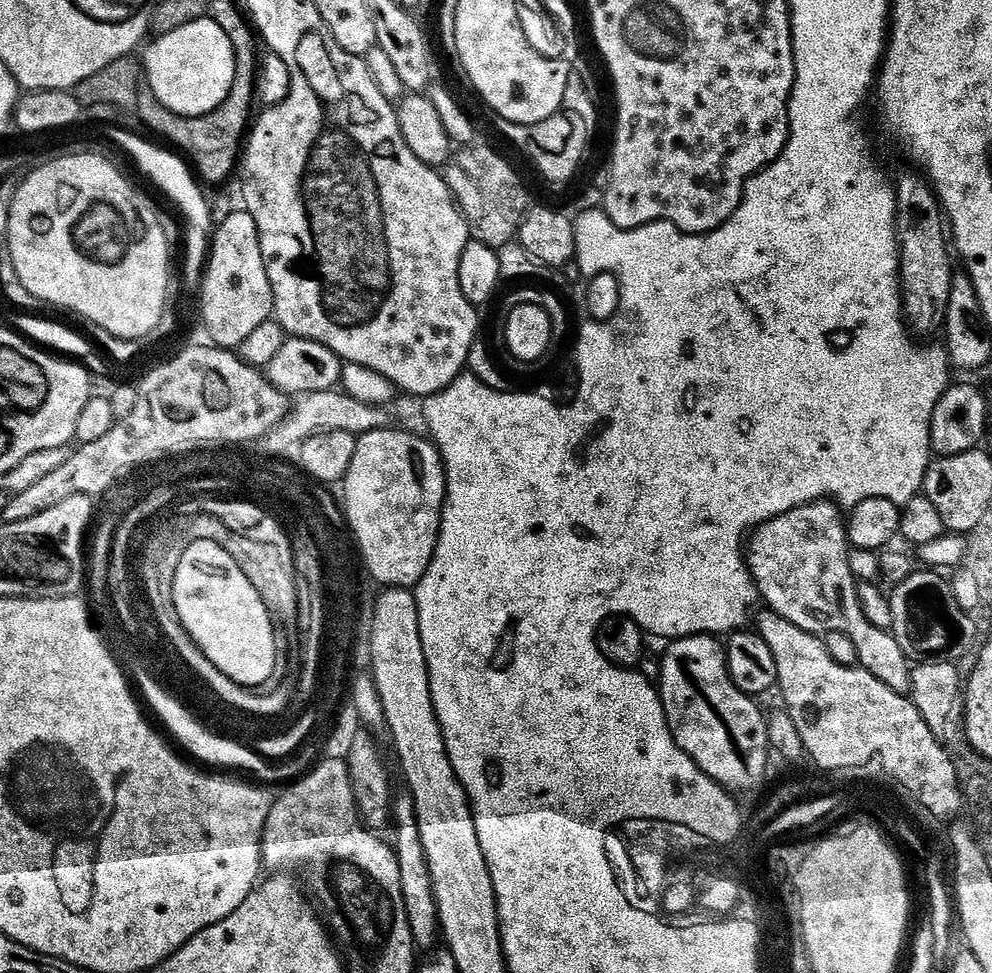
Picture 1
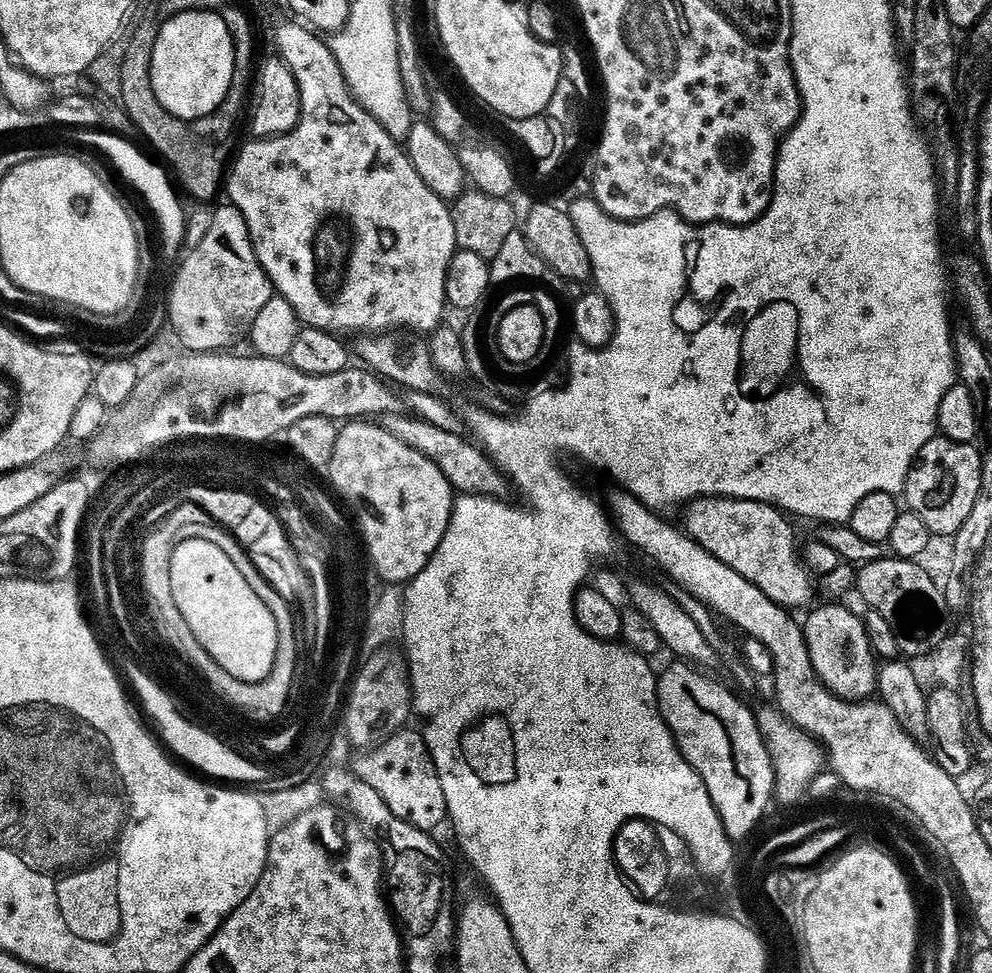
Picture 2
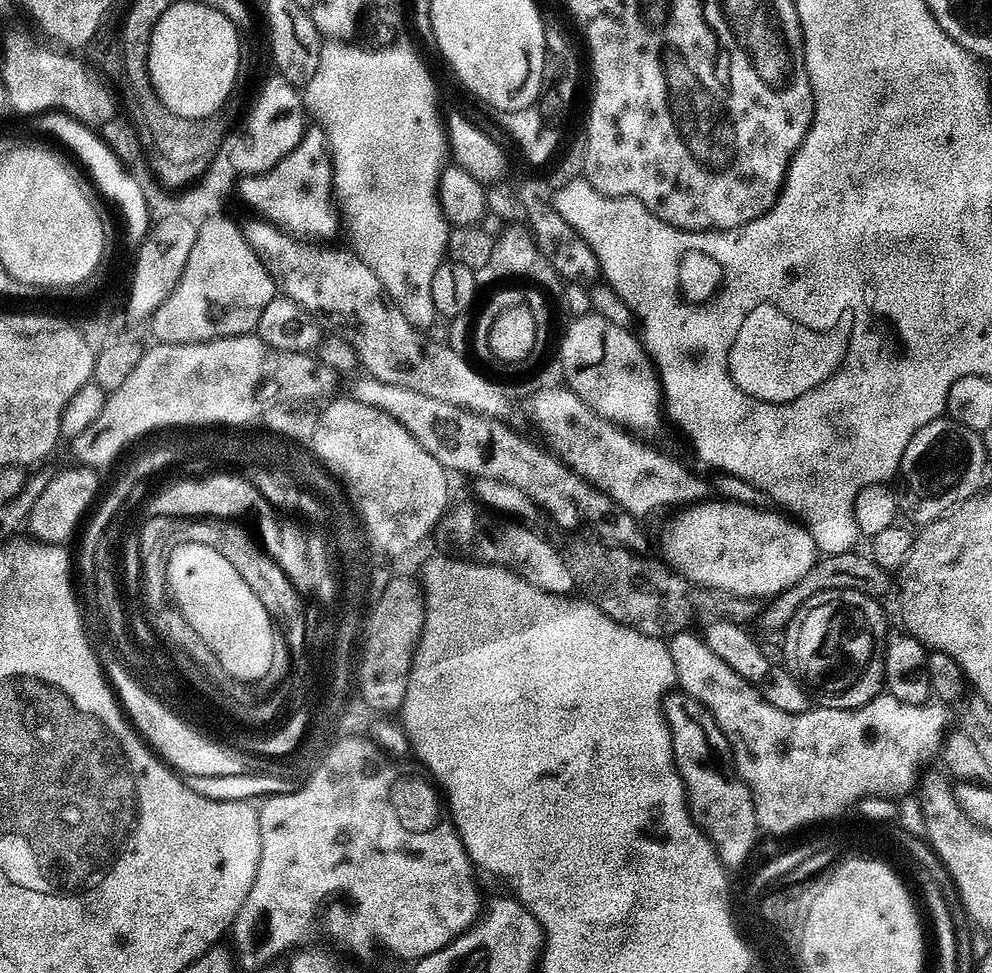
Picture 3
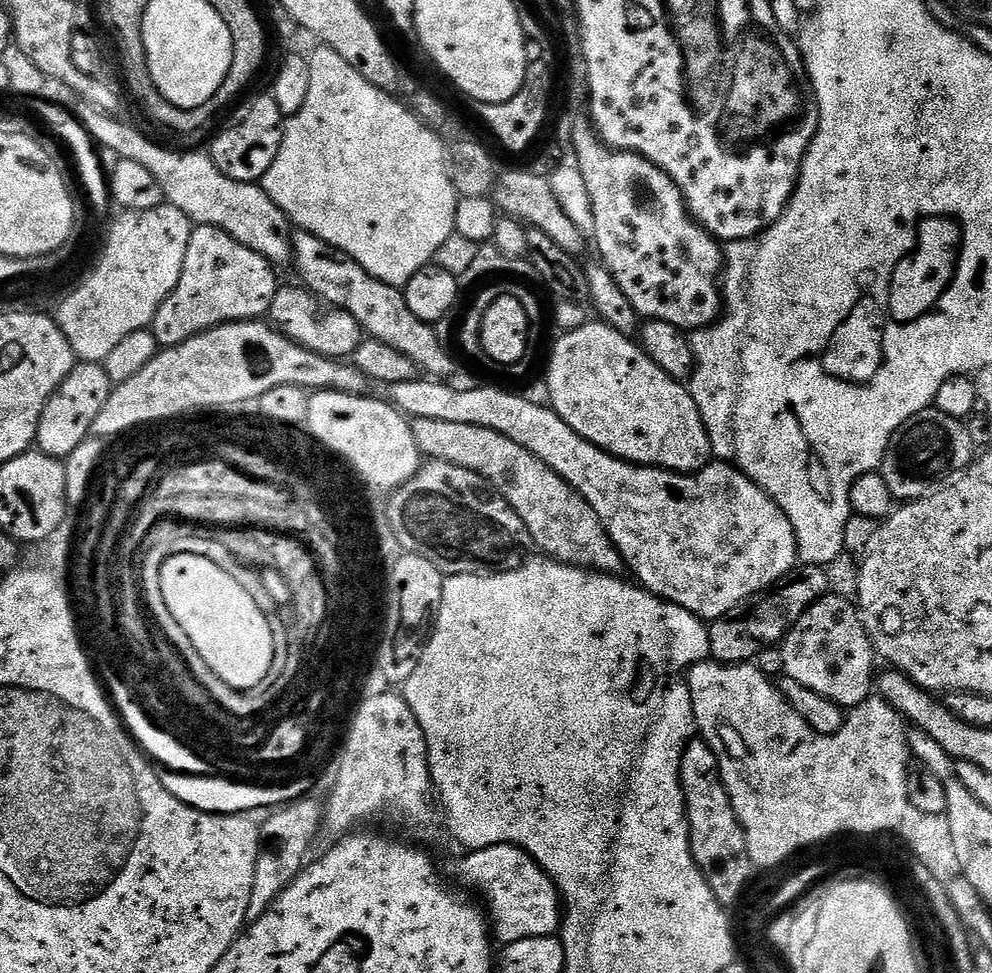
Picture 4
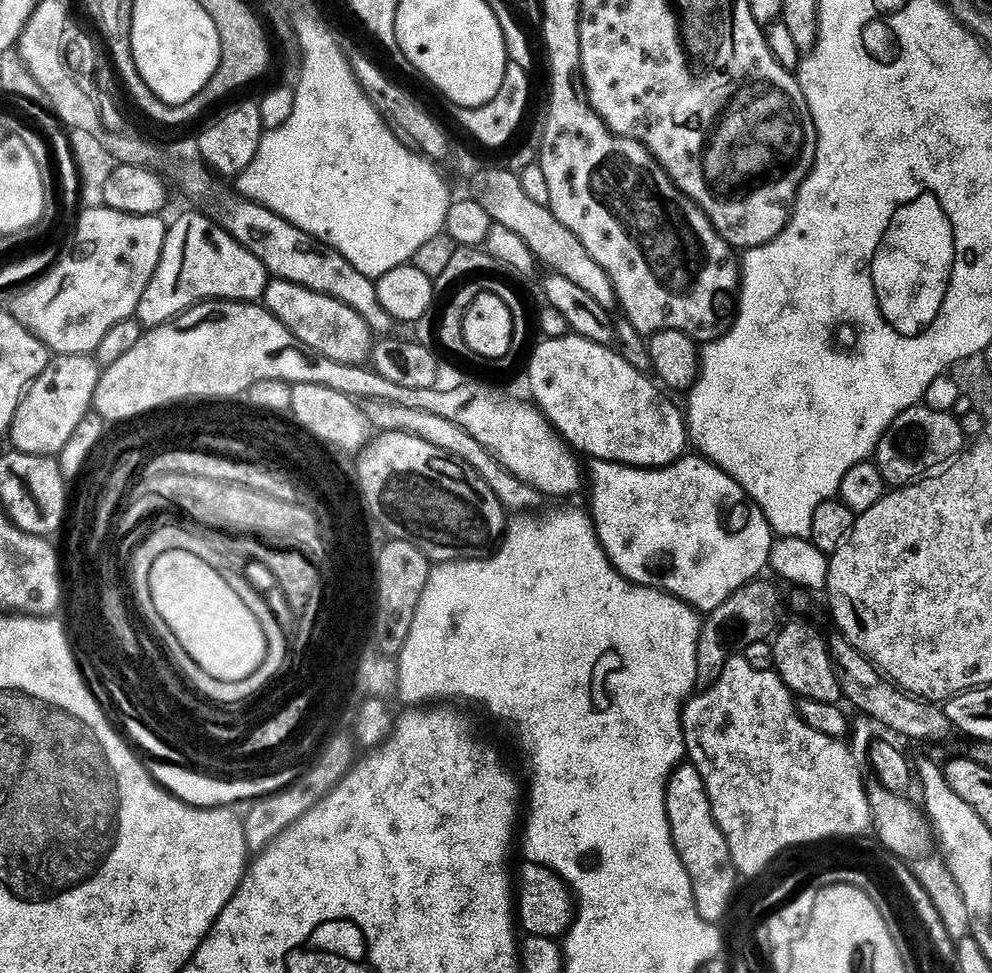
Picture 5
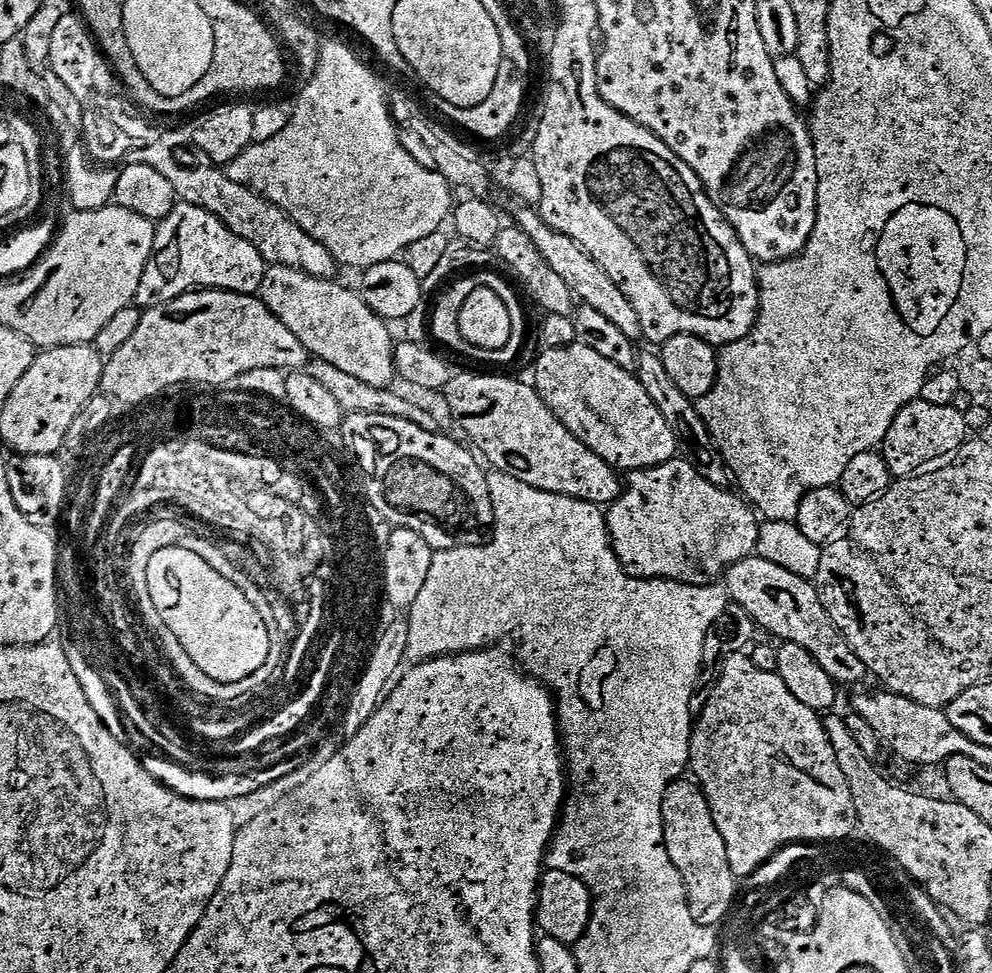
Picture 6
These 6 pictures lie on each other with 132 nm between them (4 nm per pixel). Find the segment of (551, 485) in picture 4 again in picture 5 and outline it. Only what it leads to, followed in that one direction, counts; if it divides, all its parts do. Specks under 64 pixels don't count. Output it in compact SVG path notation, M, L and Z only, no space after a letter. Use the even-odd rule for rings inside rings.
M365 400L362 404L364 416L368 419L369 425L373 429L383 432L402 432L404 434L414 434L422 437L432 446L438 446L446 450L450 455L457 456L459 460L464 460L472 467L480 477L494 490L494 494L504 503L505 509L508 510L526 510L530 504L538 499L538 493L526 482L522 482L478 438L466 434L466 430L455 425L454 422L447 421L446 418L439 417L438 414L428 414L426 410L410 410L407 406L386 402L385 400Z

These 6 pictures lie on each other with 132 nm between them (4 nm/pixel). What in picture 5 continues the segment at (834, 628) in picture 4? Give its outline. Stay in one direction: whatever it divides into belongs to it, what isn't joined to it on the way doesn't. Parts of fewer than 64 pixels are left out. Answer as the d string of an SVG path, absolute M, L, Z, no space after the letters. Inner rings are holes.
M792 620L788 625L781 627L774 636L774 658L777 676L782 678L784 685L800 700L813 700L819 704L840 704L842 700L842 685L840 675L836 673L836 663L828 653L828 642L825 633L820 633L812 624L803 624L800 620Z

